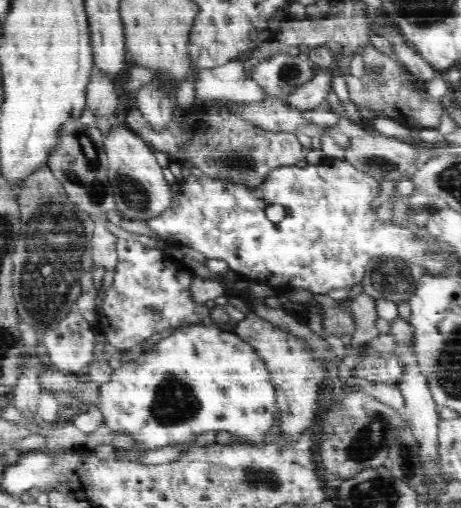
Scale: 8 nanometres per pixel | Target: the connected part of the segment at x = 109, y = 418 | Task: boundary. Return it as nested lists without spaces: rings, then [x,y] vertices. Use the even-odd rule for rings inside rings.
[[[207,323],[176,328],[137,359],[123,362],[112,371],[110,380],[98,387],[97,406],[103,414],[104,424],[113,433],[127,433],[135,442],[131,449],[115,449],[117,459],[127,459],[127,462],[151,449],[192,442],[207,431],[229,431],[235,439],[259,445],[271,429],[278,411],[270,373],[253,347],[235,332]]]

